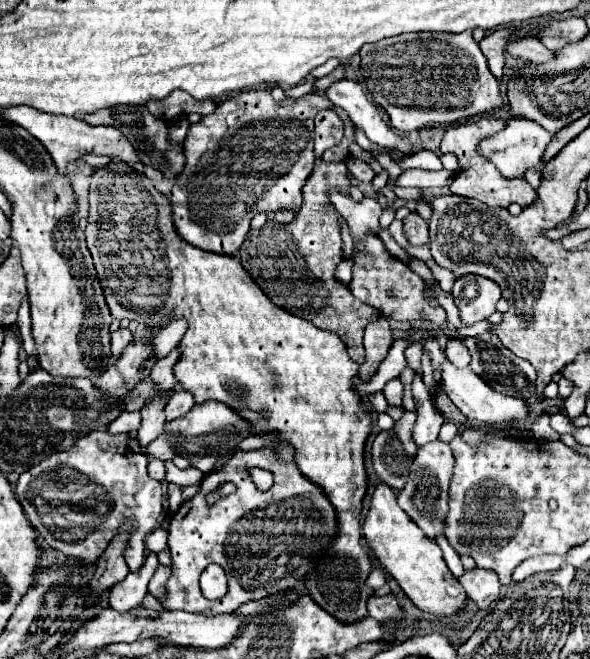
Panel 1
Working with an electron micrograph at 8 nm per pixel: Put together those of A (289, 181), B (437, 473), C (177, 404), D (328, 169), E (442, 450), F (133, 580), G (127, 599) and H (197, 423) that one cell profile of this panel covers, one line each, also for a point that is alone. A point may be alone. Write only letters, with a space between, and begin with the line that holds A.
A
B E
C
D
F G
H

